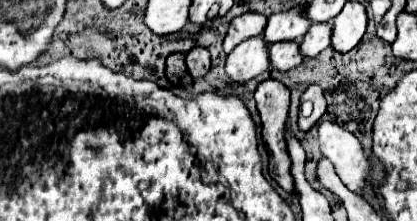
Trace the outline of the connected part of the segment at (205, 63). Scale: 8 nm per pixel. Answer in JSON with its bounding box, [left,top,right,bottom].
[185,47,211,79]

